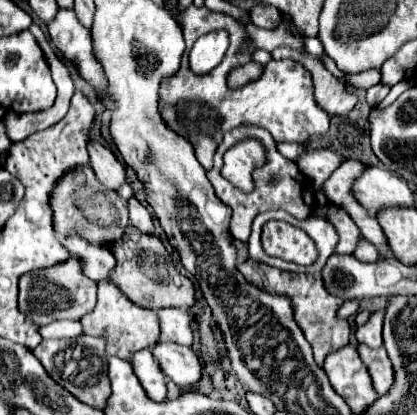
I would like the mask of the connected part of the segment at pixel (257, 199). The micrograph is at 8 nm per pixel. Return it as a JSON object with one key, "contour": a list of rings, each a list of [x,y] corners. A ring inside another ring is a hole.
{"contour":[[[240,126],[240,128],[234,128],[230,130],[228,134],[224,134],[224,142],[218,146],[216,154],[214,154],[214,166],[212,170],[208,170],[208,180],[212,182],[214,190],[216,190],[216,196],[232,210],[232,220],[230,220],[230,234],[232,238],[240,240],[240,242],[246,242],[248,236],[250,236],[250,224],[254,220],[256,214],[260,212],[266,212],[266,210],[286,210],[290,212],[294,218],[302,220],[302,218],[308,218],[314,210],[314,186],[310,182],[310,178],[302,176],[302,172],[298,170],[296,162],[284,158],[278,150],[276,150],[276,142],[274,138],[264,130],[264,128],[256,128],[256,126]],[[246,138],[258,138],[264,148],[266,148],[266,164],[260,166],[258,170],[254,170],[254,190],[250,194],[238,190],[236,186],[232,186],[226,178],[222,178],[220,174],[220,164],[222,164],[222,154],[234,146],[236,142],[240,140],[246,140]],[[272,176],[278,176],[278,182],[276,184],[270,184],[270,178]],[[300,180],[300,182],[298,182]]]}

